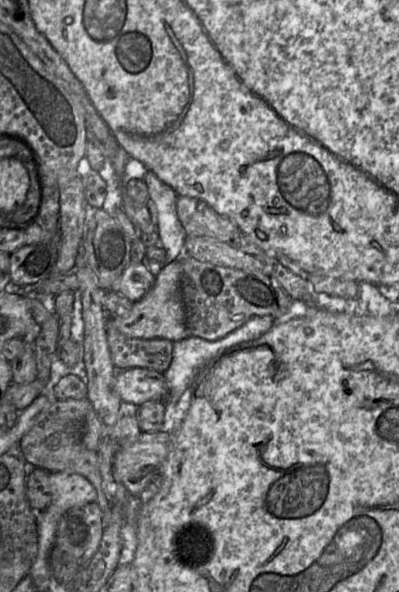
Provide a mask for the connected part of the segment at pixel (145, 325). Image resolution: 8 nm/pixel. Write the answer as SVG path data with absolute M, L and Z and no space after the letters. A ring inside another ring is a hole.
M180 259L164 264L155 276L151 289L140 300L133 302L131 310L123 316L110 316L114 326L130 338L165 338L172 342L189 336L185 321L185 309L180 291L182 265Z

